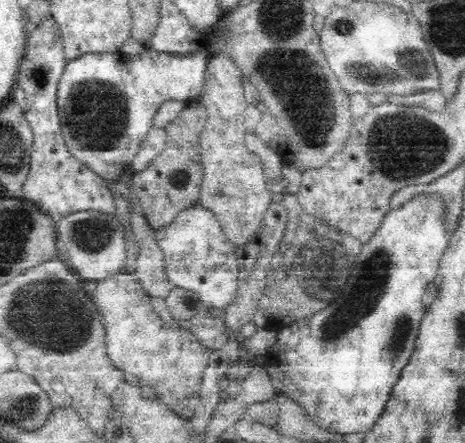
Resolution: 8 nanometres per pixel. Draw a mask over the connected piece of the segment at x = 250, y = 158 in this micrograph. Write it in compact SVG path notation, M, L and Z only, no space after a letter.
M221 56L208 60L208 95L202 102L207 106L209 121L200 133L201 159L204 165L203 187L200 202L212 209L220 219L225 233L236 245L249 243L253 232L259 227L264 213L271 205L274 193L285 183L281 171L272 175L265 173L263 159L249 150L244 137L244 110L248 103L244 99L244 78L233 69L233 64Z

